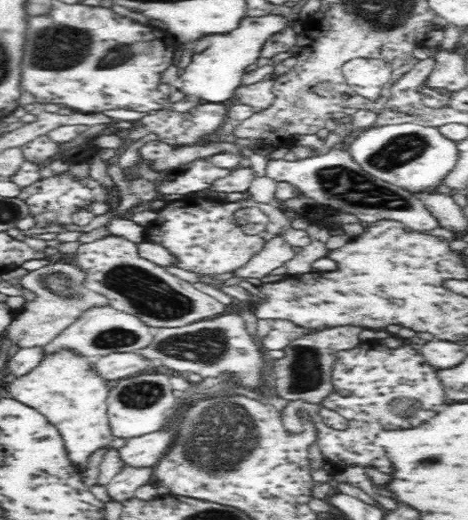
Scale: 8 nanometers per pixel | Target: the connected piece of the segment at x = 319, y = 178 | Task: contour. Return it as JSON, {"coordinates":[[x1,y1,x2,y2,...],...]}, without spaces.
{"coordinates":[[347,146,345,148,332,148,327,154,315,158,310,157,303,160,296,160,294,162,286,161,285,159,269,160,265,176,296,186,305,198,313,200,318,206,347,211,349,214,355,215,361,224,366,226,387,219,401,222,405,228,408,227,413,233,417,234,433,230,433,228,439,228,438,220,434,216,431,216,431,213,424,207,424,204,421,204,414,197,413,193,363,171,361,166,353,159]]}

